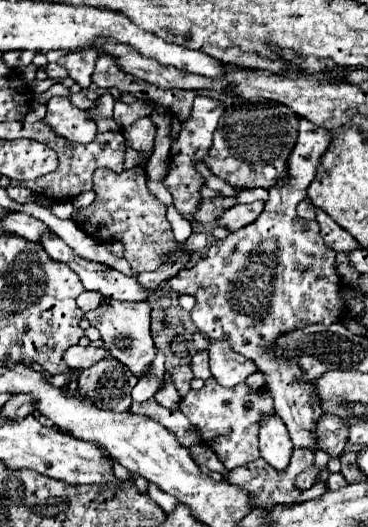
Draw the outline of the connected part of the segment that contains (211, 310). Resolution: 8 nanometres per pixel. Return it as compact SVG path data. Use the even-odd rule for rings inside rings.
M300 119L300 135L298 135L292 155L288 157L288 175L268 191L270 199L266 201L266 207L260 213L260 217L254 223L230 233L226 239L216 239L208 247L208 253L204 259L200 259L188 269L182 269L176 277L170 279L170 285L168 285L172 293L176 291L176 293L188 293L196 297L196 305L190 311L190 317L202 335L206 335L210 341L220 341L220 339L230 341L234 351L238 351L240 355L256 363L256 367L266 377L266 387L270 395L274 395L274 411L286 423L294 447L310 447L312 451L316 449L314 435L312 435L314 423L322 417L316 389L308 383L298 381L298 375L302 371L296 367L294 361L266 355L264 345L276 339L280 333L292 331L296 327L304 327L308 323L330 325L330 323L342 321L346 315L346 305L340 301L342 283L336 273L334 251L330 251L330 247L326 247L324 239L320 237L318 223L304 221L294 211L296 205L302 199L306 199L306 187L314 181L314 175L320 167L320 159L330 147L330 141L332 141L330 131L322 127L314 127L314 123Z

